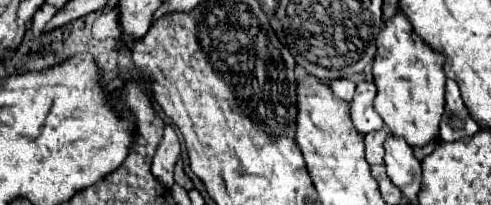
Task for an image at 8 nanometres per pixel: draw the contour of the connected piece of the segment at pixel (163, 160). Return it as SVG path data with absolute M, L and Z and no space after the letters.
M167 126L165 134L163 134L163 140L157 148L157 154L153 158L153 166L151 166L151 172L167 188L173 184L173 168L175 168L175 162L177 162L179 156L181 156L179 136L177 136L173 126Z

